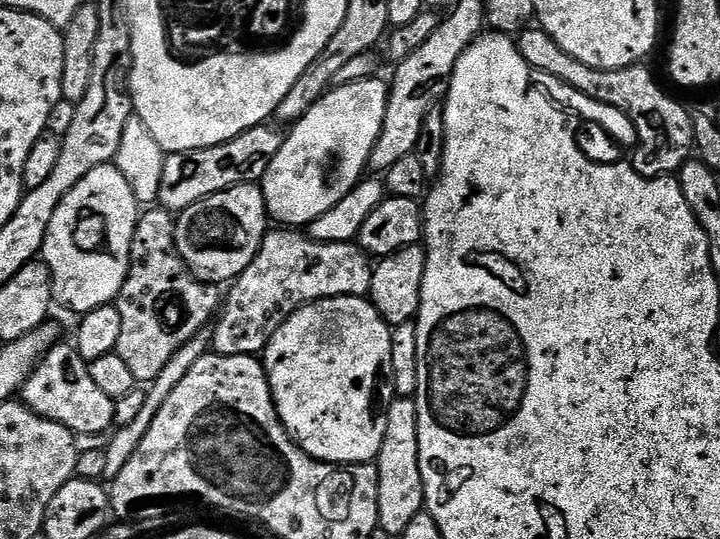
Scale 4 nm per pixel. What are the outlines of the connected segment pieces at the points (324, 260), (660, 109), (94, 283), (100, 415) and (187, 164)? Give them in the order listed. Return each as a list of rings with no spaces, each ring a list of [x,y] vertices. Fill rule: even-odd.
[[[272,230],[265,235],[254,262],[250,262],[244,273],[231,281],[229,292],[223,297],[218,319],[210,332],[210,348],[217,356],[256,356],[263,353],[274,330],[278,330],[278,326],[282,326],[282,322],[286,322],[286,318],[304,304],[335,296],[368,296],[374,264],[355,243],[323,244],[308,239],[307,235],[300,233],[299,236],[296,230],[276,231],[280,232]]]
[[[528,26],[515,37],[516,50],[522,54],[524,63],[531,66],[533,73],[543,74],[550,78],[558,78],[566,86],[578,90],[578,94],[586,94],[586,98],[594,98],[594,102],[602,102],[606,106],[614,106],[634,122],[636,139],[639,147],[644,147],[648,161],[642,167],[643,175],[651,178],[679,172],[682,165],[693,155],[692,138],[693,113],[687,112],[672,96],[667,96],[660,89],[652,72],[644,68],[643,63],[631,64],[618,70],[602,70],[594,66],[586,66],[586,62],[578,62],[578,58],[570,58],[550,34],[546,34],[539,26]]]
[[[115,163],[98,166],[98,170],[90,170],[66,198],[54,210],[54,218],[50,218],[50,230],[46,230],[42,259],[52,275],[52,299],[57,305],[69,308],[75,314],[83,314],[90,310],[98,310],[98,306],[113,303],[120,295],[122,286],[128,277],[130,266],[130,242],[134,242],[134,230],[138,219],[138,203],[130,183],[116,168]]]
[[[61,342],[54,345],[40,359],[40,364],[24,384],[22,400],[34,414],[50,422],[59,422],[80,438],[96,436],[104,431],[107,433],[114,424],[112,419],[114,401],[106,398],[102,390],[98,390],[97,384],[90,378],[88,361],[82,359],[71,343]]]
[[[267,123],[238,134],[233,140],[215,144],[209,148],[199,148],[193,152],[174,152],[164,161],[162,170],[159,207],[173,214],[184,212],[194,202],[210,198],[210,194],[224,192],[239,184],[255,184],[263,181],[266,170],[284,144],[281,129],[268,128]]]

